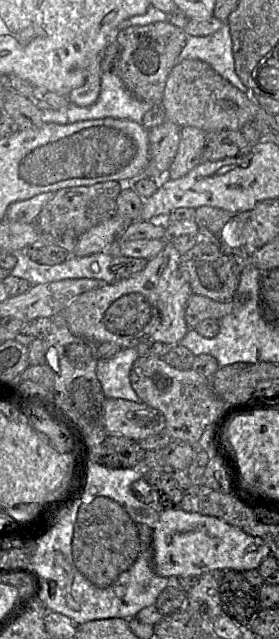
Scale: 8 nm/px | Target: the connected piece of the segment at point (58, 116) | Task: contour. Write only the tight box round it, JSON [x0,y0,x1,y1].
[40,71,154,124]

